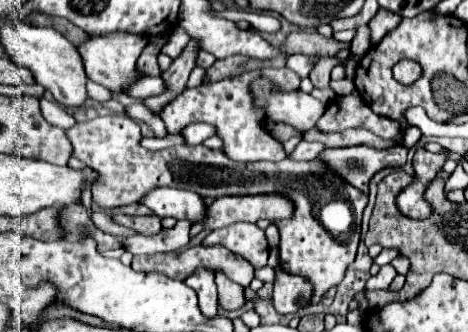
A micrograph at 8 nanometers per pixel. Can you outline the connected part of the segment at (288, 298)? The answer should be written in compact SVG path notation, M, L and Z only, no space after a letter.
M276 268L276 280L274 280L274 308L278 314L296 314L300 298L310 300L312 298L312 284L304 276L294 276Z

